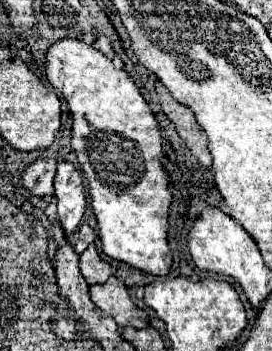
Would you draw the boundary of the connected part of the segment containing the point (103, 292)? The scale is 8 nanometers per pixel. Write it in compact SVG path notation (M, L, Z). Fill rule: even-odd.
M110 277L106 283L98 283L90 287L90 299L104 311L110 313L110 317L120 325L132 325L136 329L148 327L148 317L142 309L134 305L134 301L128 295L128 289L124 281L118 277Z

